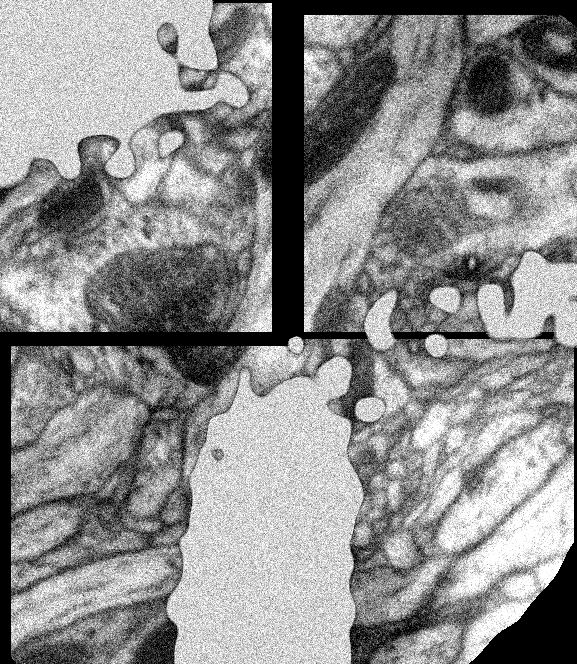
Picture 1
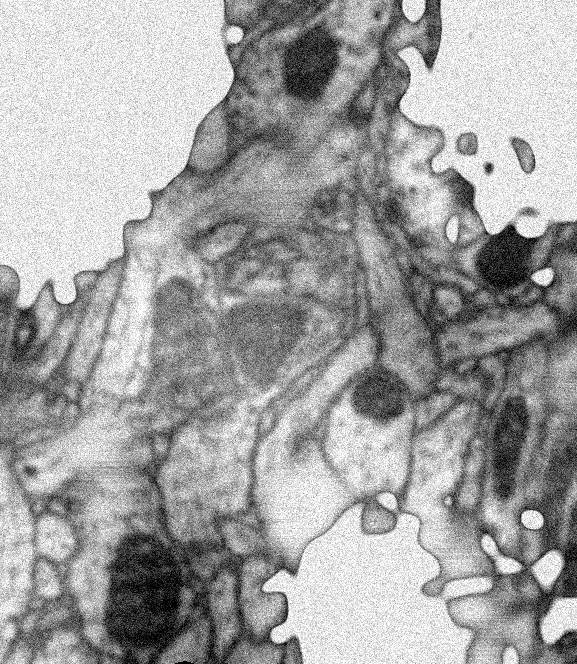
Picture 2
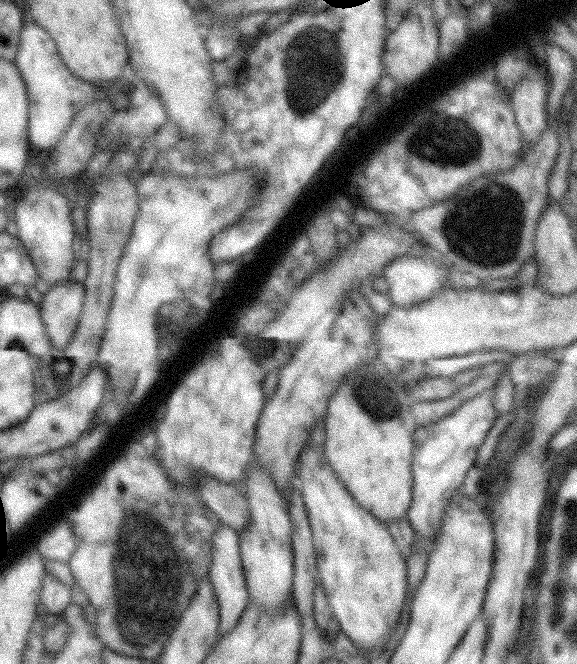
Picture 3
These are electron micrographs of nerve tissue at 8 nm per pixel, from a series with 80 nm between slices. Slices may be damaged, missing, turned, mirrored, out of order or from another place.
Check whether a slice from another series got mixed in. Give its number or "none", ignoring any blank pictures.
none

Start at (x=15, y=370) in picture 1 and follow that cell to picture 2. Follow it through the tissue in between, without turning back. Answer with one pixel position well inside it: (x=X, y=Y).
(x=133, y=580)

